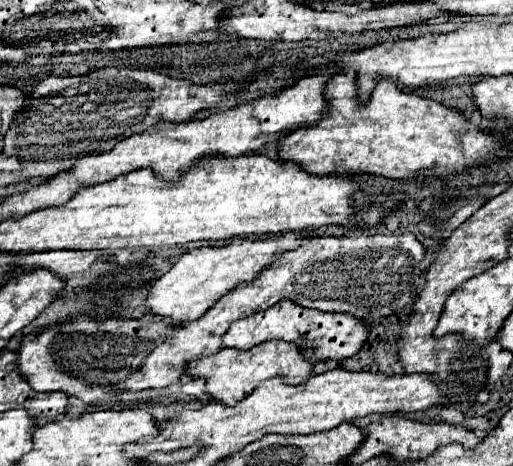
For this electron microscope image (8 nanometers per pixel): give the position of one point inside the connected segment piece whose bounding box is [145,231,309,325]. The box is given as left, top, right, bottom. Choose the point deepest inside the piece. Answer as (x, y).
(200, 278)

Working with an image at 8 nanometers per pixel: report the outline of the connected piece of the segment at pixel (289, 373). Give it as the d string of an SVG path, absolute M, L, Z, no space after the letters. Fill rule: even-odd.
M265 341L247 351L221 349L219 353L213 353L209 357L193 357L193 361L189 361L189 365L185 369L185 375L193 377L193 379L203 379L205 393L211 399L233 407L237 401L241 401L249 393L253 393L253 389L265 379L271 379L271 377L293 379L297 385L297 383L309 379L311 369L313 369L311 361L305 361L301 357L301 353L297 353L295 345L289 345L285 341L269 341L269 343Z

